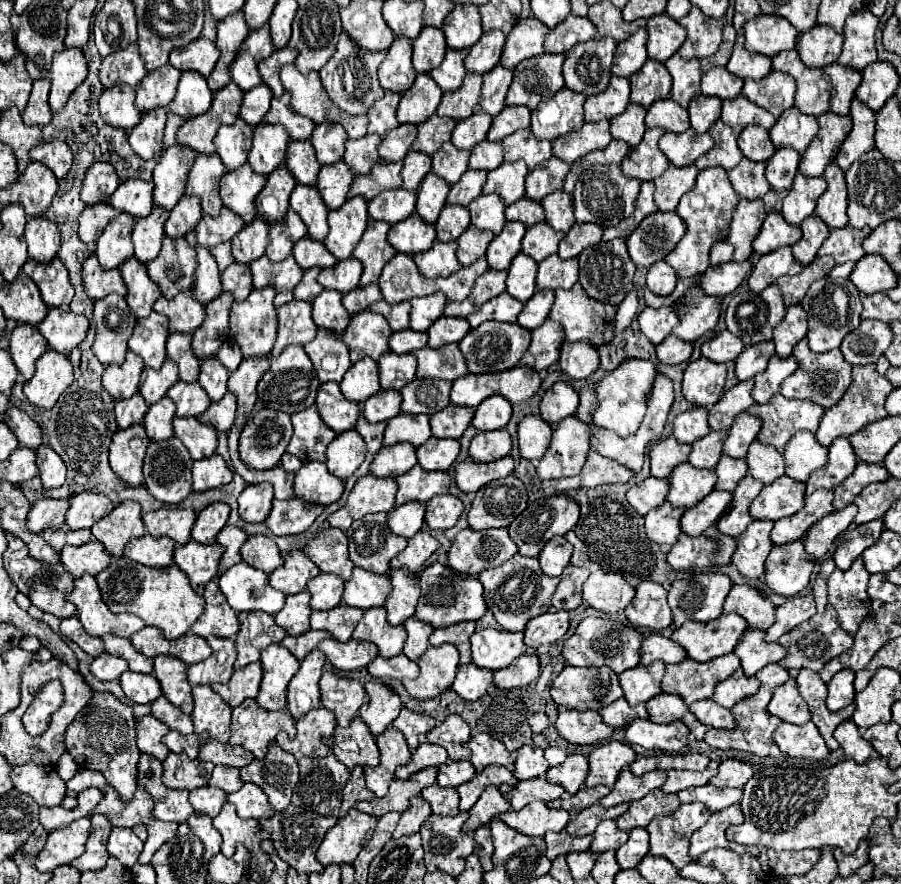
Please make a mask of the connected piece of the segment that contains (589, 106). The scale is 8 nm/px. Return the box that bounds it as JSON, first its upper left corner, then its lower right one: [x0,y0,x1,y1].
[585,77,629,121]

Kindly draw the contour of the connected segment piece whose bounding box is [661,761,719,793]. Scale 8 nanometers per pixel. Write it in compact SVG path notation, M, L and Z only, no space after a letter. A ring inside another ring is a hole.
M711 761L711 765L705 769L705 771L669 771L667 775L667 781L665 785L661 787L661 791L665 793L679 793L683 789L689 789L689 787L697 787L697 785L707 785L709 779L713 775L717 775L717 767L719 767L719 761Z

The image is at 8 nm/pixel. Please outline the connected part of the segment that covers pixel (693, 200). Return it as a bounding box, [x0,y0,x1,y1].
[665,167,741,277]

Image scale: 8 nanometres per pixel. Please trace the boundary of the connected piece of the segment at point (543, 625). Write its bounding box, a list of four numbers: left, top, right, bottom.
[523,613,569,647]

